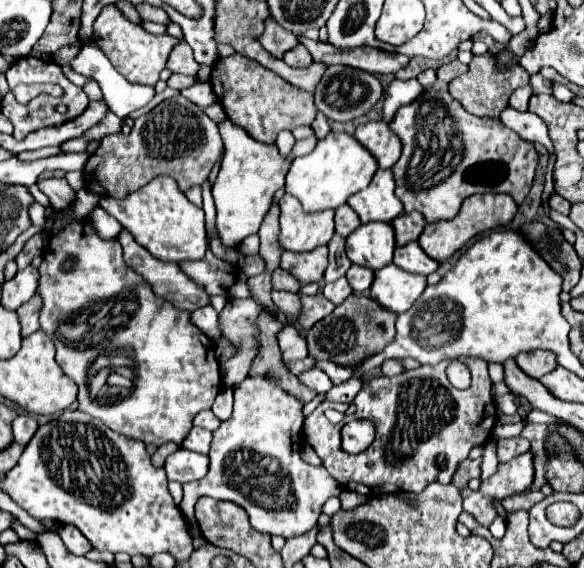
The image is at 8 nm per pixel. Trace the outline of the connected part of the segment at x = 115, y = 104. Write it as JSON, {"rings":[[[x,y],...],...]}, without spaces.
{"rings":[[[92,41],[84,44],[82,52],[70,64],[74,72],[92,78],[100,84],[104,92],[104,102],[118,118],[126,118],[128,114],[146,106],[154,98],[152,86],[130,84],[124,76],[116,72],[104,52],[100,52],[100,48],[96,48]]]}

